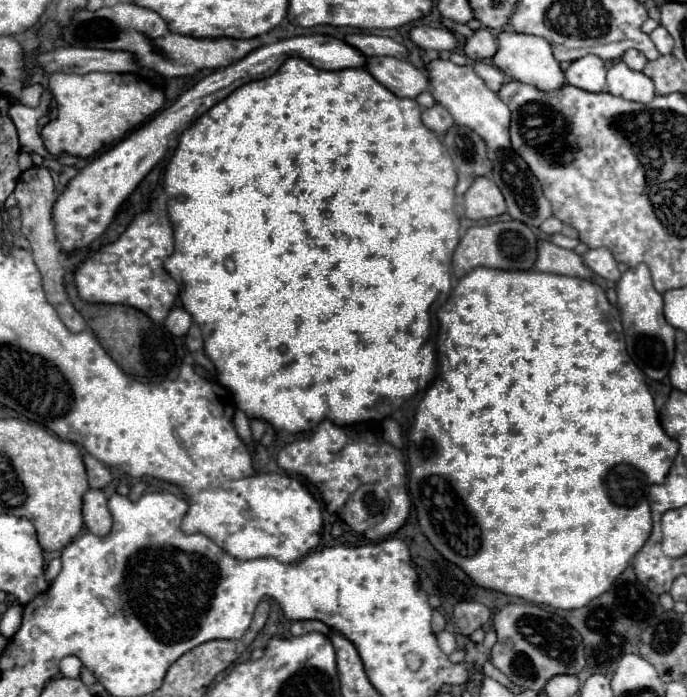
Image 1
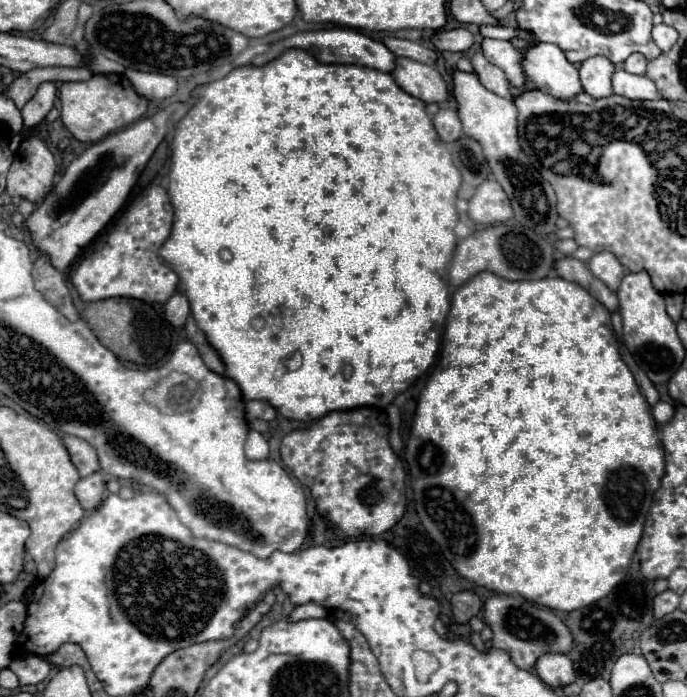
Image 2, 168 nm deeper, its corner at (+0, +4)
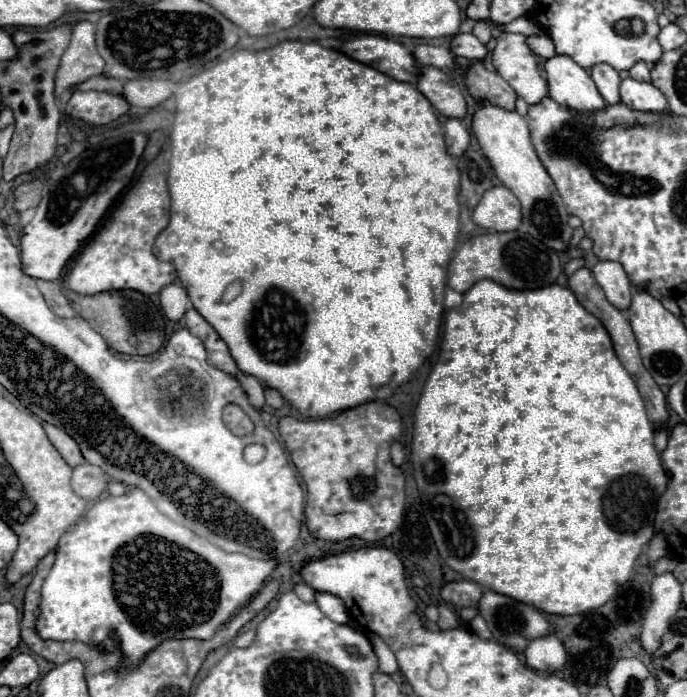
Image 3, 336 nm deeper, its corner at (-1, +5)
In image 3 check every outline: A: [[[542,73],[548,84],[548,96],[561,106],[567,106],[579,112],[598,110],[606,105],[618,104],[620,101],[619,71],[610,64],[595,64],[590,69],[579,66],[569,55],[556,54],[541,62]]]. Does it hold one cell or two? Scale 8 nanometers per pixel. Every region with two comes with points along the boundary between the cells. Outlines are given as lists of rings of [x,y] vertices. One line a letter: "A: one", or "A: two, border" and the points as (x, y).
A: two, border (588, 69), (587, 71), (596, 90), (606, 104)

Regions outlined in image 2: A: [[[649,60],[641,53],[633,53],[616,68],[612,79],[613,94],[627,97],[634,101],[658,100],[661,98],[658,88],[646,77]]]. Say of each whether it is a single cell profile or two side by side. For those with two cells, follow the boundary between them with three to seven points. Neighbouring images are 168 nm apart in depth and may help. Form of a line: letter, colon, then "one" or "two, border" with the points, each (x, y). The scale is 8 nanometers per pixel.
A: two, border (620, 67), (634, 74), (644, 74)

